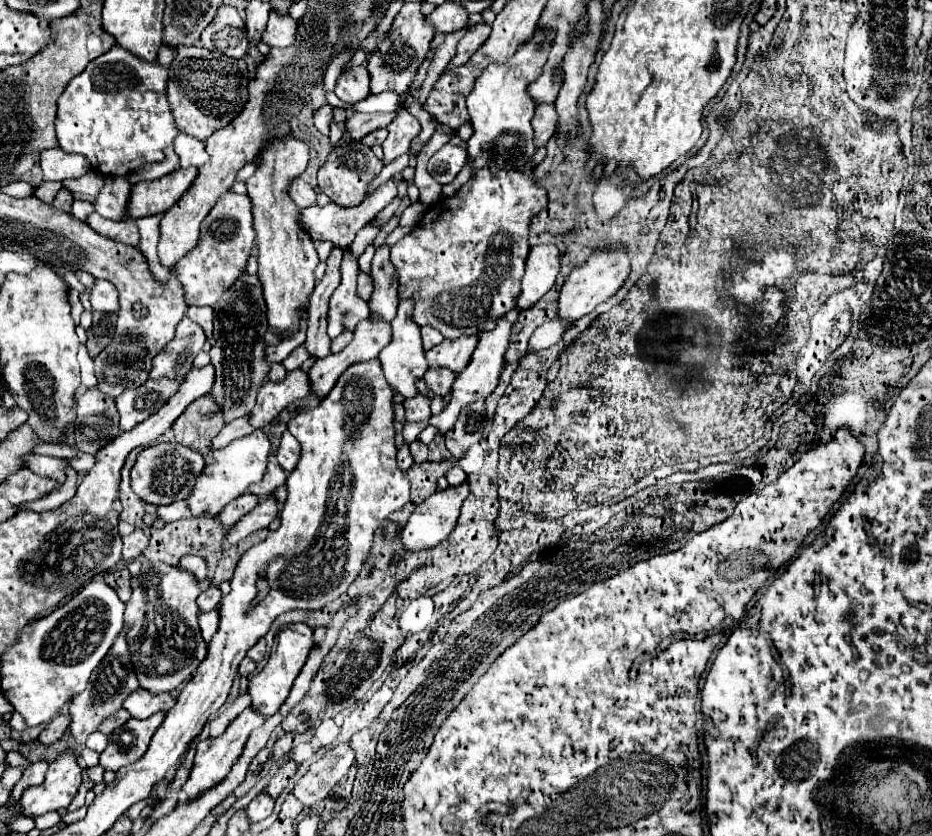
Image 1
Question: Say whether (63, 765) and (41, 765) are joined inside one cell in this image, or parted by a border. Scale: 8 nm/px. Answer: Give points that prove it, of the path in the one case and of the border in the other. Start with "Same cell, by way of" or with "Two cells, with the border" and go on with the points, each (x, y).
Two cells, with the border (19, 801), (26, 788), (44, 783), (45, 775), (46, 772), (49, 770), (50, 762)

